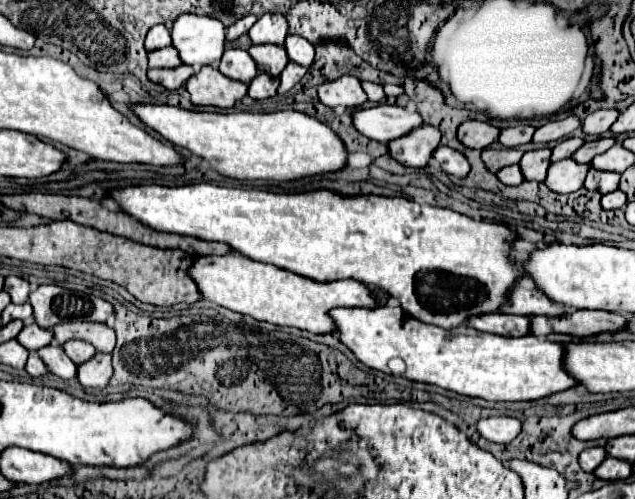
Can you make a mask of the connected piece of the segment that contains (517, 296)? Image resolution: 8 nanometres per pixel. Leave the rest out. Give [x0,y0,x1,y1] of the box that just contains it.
[500,279,570,315]

